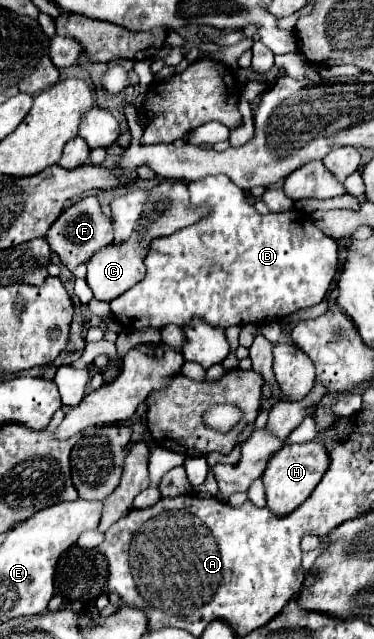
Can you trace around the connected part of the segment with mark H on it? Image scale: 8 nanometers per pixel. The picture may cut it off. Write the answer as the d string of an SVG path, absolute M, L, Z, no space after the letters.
M303 442L303 444L283 444L283 448L273 454L267 462L267 468L263 472L263 484L267 492L267 508L273 514L289 514L293 512L303 500L309 498L309 494L315 490L315 486L321 482L323 474L329 468L329 452L323 442Z

